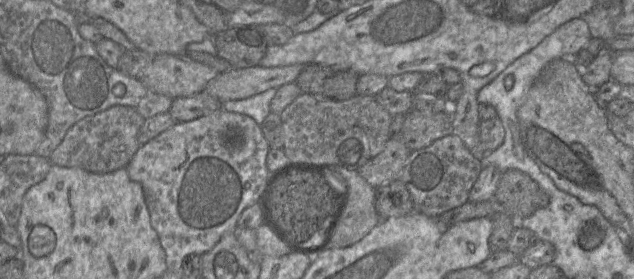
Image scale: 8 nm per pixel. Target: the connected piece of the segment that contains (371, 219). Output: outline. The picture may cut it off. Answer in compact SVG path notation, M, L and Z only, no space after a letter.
M333 166L347 183L342 210L325 251L351 246L364 238L380 221L375 209L375 190L357 170Z

